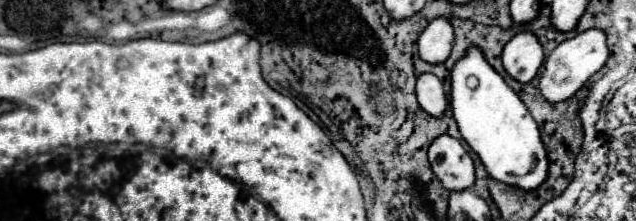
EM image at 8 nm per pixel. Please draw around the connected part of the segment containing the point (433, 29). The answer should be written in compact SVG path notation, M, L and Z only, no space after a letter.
M437 18L433 20L417 40L421 60L429 64L443 64L453 48L453 28L449 20Z

